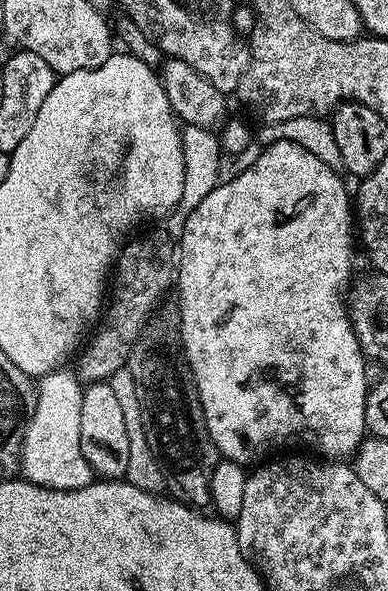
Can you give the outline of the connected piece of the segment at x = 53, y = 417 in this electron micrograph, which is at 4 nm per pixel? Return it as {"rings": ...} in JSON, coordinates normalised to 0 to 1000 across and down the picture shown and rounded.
{"rings":[[[191,629],[121,633],[95,651],[95,682],[59,745],[54,800],[119,827],[206,827],[237,819],[240,802],[209,770],[209,682],[216,653]]]}

